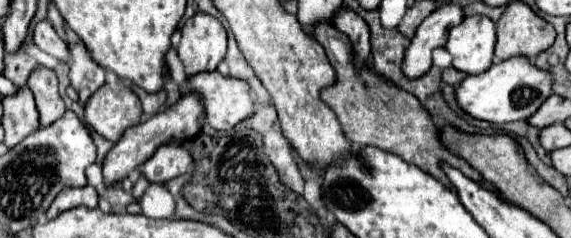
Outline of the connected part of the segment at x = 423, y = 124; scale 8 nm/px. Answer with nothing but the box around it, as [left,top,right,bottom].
[314,23,482,187]

